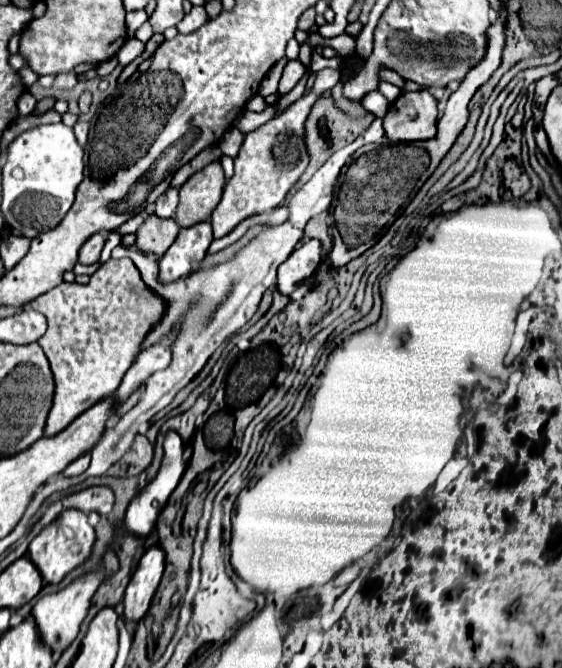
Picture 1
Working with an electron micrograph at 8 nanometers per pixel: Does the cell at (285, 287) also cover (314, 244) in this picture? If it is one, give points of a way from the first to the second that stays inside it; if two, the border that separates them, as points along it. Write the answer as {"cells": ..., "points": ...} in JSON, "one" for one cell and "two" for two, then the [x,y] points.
{"cells":"one","points":[[286,285],[302,268]]}

